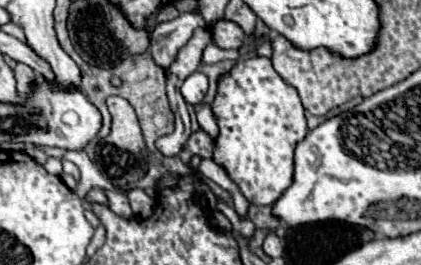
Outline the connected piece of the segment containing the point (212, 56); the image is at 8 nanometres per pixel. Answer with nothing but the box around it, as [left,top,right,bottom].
[202,43,240,63]

